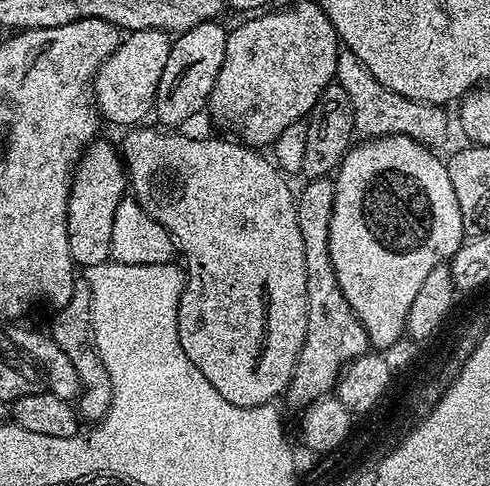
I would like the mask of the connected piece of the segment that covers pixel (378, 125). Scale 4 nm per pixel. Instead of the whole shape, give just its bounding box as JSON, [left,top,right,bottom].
[336,48,450,147]

